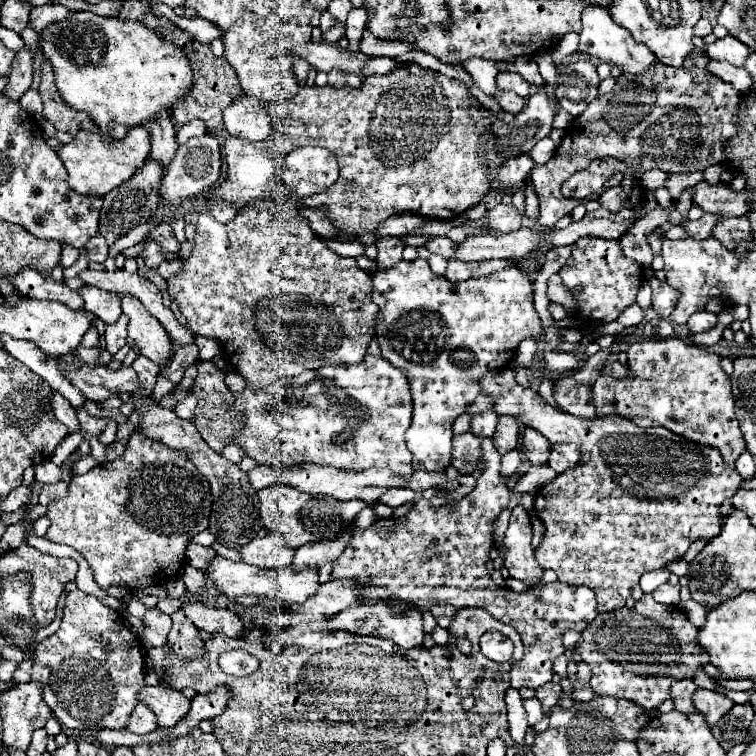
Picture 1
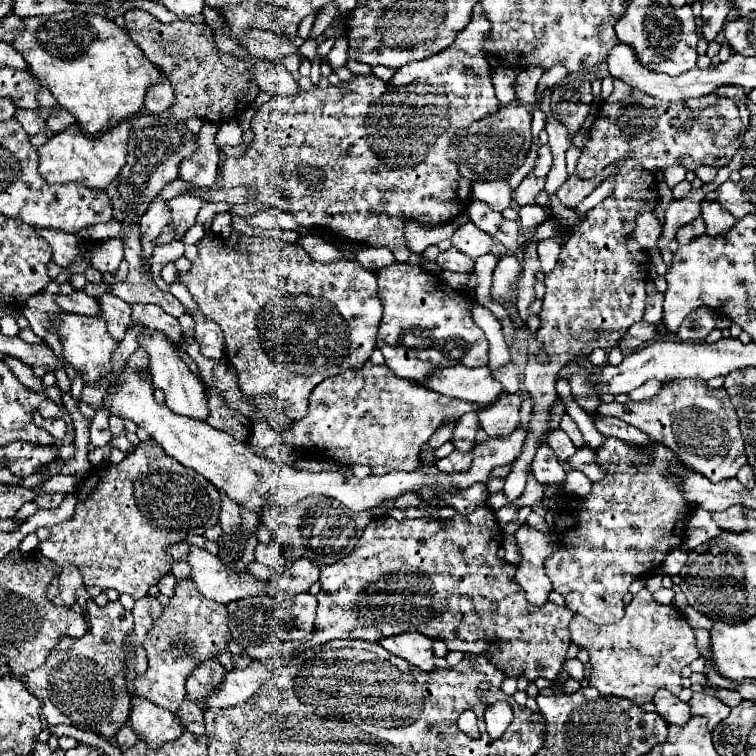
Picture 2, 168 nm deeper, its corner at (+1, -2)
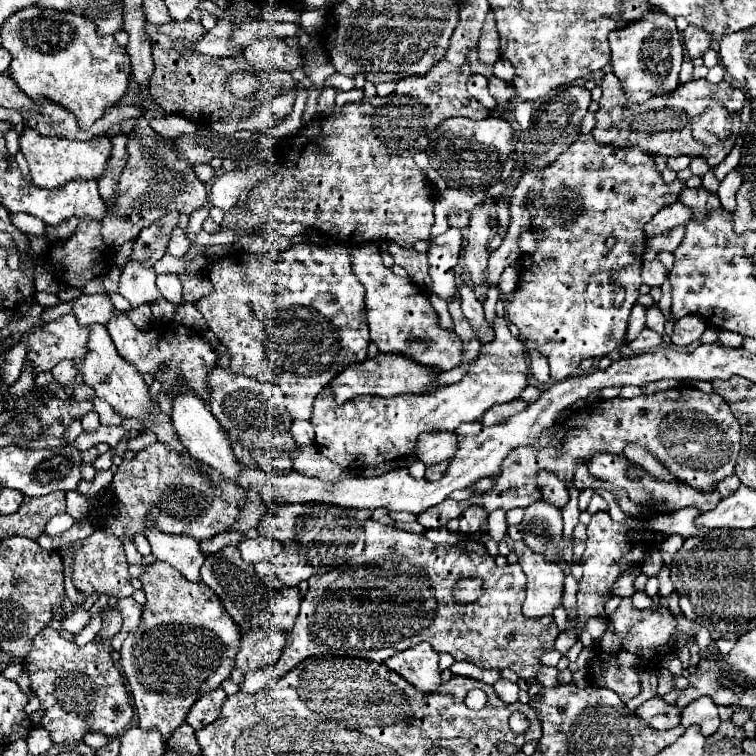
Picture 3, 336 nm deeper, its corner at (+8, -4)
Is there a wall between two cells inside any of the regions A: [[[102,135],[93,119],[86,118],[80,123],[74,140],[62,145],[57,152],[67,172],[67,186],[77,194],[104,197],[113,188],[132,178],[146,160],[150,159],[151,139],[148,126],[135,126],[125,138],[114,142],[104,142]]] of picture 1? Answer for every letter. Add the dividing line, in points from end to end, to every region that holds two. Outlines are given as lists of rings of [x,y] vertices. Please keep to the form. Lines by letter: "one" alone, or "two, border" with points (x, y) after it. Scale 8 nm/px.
A: one

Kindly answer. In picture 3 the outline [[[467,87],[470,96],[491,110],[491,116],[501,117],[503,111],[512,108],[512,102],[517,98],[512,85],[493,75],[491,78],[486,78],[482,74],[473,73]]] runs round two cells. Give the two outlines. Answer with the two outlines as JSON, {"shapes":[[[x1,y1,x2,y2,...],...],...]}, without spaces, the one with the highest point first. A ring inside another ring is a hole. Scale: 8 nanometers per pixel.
{"shapes":[[[473,73,467,87,470,96,478,99,478,102,488,110,495,110,498,107,497,99,489,92,489,78,486,78,486,76]],[[496,76,489,78,489,92,497,99,498,107,491,110,491,116,501,117,503,111,512,108,512,102,517,98,514,87,507,82,499,80]]]}

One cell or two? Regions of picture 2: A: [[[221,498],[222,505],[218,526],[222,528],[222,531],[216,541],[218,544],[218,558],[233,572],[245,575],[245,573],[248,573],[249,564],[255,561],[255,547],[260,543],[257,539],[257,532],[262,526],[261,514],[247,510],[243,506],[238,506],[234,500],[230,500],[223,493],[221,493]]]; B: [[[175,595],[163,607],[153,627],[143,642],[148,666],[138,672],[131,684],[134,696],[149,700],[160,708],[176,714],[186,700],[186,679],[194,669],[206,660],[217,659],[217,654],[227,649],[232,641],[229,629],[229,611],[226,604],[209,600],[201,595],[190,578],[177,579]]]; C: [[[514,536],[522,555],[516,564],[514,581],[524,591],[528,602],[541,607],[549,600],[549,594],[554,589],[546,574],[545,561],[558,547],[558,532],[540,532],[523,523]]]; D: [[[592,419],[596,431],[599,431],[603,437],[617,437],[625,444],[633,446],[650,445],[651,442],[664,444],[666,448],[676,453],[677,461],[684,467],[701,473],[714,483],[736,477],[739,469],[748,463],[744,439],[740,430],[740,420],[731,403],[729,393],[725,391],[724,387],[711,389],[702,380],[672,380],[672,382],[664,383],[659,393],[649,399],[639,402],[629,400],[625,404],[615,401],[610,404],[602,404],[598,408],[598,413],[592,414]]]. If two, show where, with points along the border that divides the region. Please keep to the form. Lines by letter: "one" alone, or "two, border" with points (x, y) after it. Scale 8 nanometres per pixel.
A: one
B: one
C: one
D: two, border (597, 414), (619, 417), (626, 423), (640, 429), (651, 441)

